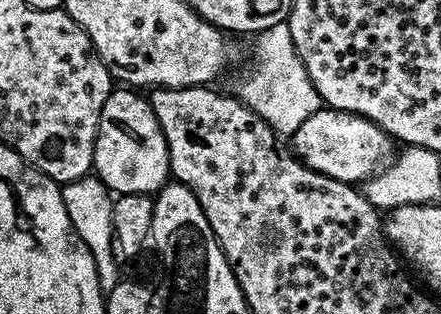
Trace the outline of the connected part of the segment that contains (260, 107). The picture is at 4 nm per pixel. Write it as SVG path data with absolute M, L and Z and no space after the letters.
M284 22L277 26L269 26L269 30L258 33L254 40L255 49L251 52L251 65L244 70L239 85L233 89L234 95L246 108L256 112L280 137L290 138L297 130L297 126L301 126L301 122L309 118L309 114L317 114L317 110L321 107L319 95L297 54L291 37L290 23Z

